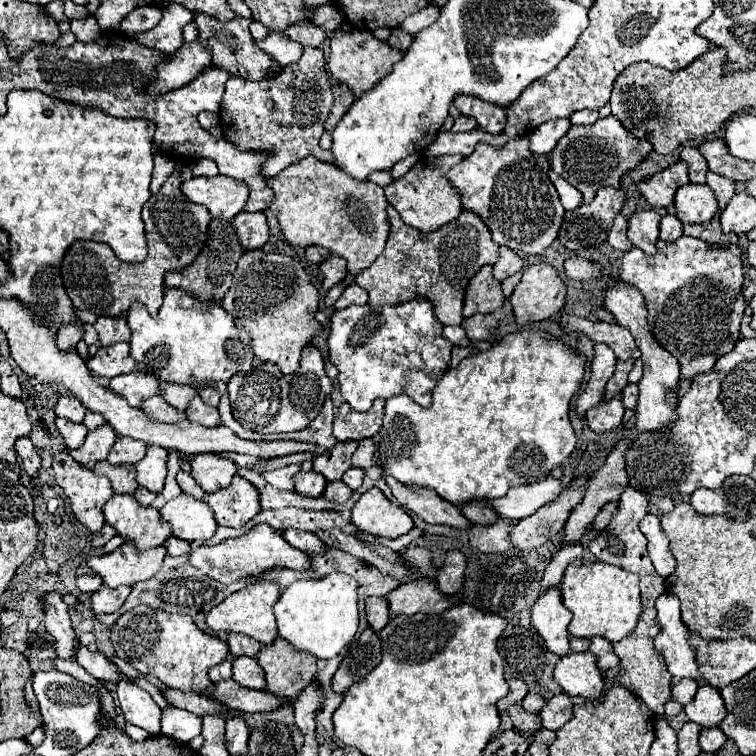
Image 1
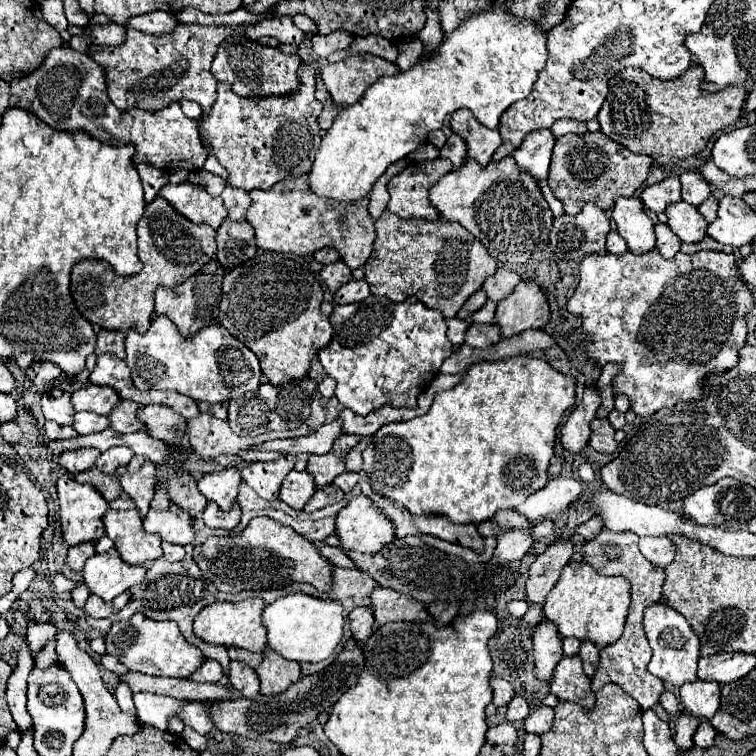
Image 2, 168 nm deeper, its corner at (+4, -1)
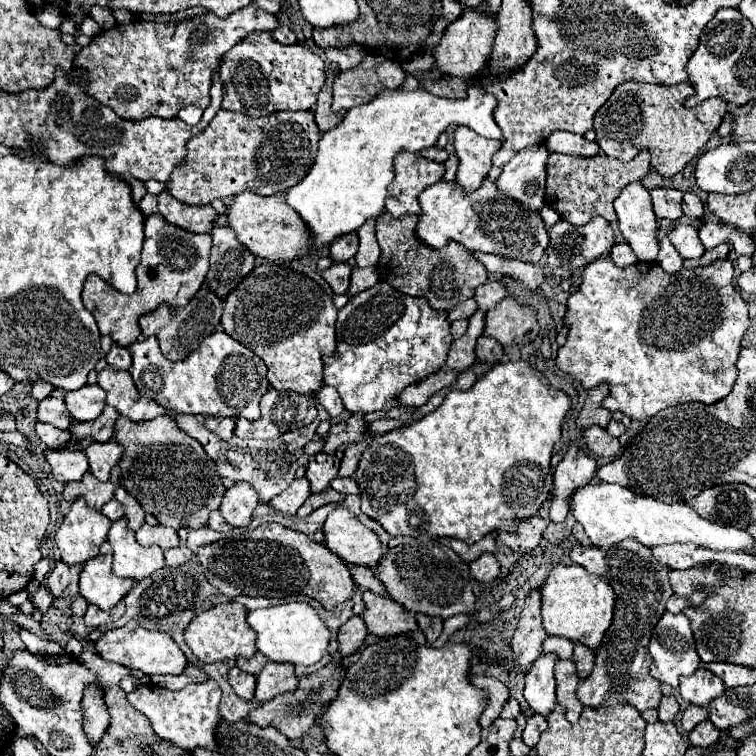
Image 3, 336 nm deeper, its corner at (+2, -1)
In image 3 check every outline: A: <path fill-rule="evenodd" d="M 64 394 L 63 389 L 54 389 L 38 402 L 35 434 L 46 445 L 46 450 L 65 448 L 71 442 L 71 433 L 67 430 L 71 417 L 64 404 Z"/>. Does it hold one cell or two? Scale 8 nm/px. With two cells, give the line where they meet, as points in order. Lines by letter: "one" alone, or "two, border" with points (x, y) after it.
A: two, border (37, 422), (47, 422), (66, 430)

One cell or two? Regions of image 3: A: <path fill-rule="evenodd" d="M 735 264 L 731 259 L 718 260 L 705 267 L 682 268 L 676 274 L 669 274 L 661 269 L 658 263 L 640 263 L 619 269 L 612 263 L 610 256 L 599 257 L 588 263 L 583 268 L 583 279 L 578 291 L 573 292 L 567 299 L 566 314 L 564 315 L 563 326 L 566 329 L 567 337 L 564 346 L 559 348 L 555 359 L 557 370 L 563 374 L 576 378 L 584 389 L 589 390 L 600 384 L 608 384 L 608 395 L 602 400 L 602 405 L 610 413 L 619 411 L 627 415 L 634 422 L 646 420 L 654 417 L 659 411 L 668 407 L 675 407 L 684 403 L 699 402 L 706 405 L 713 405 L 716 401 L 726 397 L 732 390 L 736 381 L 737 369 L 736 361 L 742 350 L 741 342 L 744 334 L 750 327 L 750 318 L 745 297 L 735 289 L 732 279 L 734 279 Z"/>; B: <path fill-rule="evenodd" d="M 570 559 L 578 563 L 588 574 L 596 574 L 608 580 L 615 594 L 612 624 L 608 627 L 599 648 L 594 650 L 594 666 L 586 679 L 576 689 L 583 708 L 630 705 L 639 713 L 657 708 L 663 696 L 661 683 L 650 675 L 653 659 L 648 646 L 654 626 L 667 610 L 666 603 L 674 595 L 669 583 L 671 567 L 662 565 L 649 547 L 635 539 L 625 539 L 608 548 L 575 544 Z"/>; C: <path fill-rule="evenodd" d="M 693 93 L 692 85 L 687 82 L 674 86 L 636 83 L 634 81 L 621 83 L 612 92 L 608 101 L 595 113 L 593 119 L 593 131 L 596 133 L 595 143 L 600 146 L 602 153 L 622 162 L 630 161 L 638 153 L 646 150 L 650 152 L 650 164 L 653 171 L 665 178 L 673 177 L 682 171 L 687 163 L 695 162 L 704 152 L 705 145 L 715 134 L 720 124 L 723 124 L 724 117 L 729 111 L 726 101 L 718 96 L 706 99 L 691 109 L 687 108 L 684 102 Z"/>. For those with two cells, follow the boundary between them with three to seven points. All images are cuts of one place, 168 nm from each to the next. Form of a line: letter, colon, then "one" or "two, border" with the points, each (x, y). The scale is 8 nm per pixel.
A: one
B: one
C: one

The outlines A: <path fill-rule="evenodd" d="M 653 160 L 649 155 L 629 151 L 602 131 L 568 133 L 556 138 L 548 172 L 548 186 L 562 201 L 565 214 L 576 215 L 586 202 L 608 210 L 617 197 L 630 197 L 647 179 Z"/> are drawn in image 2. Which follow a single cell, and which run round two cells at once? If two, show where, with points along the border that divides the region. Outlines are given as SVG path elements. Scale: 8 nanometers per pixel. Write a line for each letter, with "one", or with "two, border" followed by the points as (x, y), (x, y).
A: one

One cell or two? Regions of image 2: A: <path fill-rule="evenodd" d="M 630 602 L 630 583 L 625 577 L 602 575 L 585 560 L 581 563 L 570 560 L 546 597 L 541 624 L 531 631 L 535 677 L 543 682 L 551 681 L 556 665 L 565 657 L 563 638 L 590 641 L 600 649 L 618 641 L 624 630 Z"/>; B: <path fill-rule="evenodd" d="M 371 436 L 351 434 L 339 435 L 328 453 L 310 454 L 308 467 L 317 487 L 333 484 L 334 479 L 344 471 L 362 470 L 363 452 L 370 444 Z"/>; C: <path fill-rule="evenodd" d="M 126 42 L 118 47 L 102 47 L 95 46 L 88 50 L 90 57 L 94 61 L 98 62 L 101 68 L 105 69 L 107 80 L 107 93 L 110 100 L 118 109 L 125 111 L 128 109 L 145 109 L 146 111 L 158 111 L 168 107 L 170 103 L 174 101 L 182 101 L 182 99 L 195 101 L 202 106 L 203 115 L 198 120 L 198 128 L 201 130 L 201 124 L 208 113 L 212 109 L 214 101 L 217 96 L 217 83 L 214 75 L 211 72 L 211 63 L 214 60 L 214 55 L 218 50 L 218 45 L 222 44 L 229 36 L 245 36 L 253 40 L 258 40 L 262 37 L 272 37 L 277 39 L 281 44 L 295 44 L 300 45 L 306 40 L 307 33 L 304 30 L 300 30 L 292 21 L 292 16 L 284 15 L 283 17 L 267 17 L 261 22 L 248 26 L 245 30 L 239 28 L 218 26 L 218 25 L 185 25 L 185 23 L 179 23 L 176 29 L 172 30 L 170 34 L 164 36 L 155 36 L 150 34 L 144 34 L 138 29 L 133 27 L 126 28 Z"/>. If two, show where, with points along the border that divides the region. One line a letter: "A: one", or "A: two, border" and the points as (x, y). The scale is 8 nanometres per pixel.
A: two, border (543, 616), (554, 625), (557, 632), (563, 637)
B: two, border (361, 436), (345, 455), (344, 468), (346, 470)
C: one

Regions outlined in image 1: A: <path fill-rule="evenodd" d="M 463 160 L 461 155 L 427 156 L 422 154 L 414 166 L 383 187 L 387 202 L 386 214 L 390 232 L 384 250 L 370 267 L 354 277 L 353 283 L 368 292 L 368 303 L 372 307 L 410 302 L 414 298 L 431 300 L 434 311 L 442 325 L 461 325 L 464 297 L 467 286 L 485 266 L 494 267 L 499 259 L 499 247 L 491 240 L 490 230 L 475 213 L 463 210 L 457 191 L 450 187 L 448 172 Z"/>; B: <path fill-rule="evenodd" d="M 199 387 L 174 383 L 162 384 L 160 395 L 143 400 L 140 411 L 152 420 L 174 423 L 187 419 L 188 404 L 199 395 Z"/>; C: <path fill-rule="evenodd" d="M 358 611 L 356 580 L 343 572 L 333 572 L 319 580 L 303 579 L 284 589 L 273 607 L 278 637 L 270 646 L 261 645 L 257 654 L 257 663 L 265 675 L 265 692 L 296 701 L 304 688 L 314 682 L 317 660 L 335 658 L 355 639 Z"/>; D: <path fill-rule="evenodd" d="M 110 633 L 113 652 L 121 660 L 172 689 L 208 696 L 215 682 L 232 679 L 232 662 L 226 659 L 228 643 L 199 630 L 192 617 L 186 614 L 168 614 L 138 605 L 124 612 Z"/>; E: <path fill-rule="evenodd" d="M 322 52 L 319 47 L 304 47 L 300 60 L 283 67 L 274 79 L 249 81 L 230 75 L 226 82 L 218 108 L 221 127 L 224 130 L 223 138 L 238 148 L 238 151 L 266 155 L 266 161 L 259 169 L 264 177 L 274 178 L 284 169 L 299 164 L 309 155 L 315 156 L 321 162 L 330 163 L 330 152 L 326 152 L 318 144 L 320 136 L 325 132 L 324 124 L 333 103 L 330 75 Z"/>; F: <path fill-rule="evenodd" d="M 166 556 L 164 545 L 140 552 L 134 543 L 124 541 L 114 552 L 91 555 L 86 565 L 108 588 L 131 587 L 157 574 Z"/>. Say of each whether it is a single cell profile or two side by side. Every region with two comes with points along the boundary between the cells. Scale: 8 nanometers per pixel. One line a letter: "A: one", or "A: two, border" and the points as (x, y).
A: two, border (389, 205), (405, 223), (421, 231), (436, 229), (454, 219), (463, 210)
B: two, border (160, 394), (171, 407), (184, 412)
C: two, border (278, 637), (282, 637), (296, 650), (313, 654), (318, 658)
D: two, border (226, 660), (223, 659), (207, 672), (207, 677), (213, 683)
E: one
F: one

